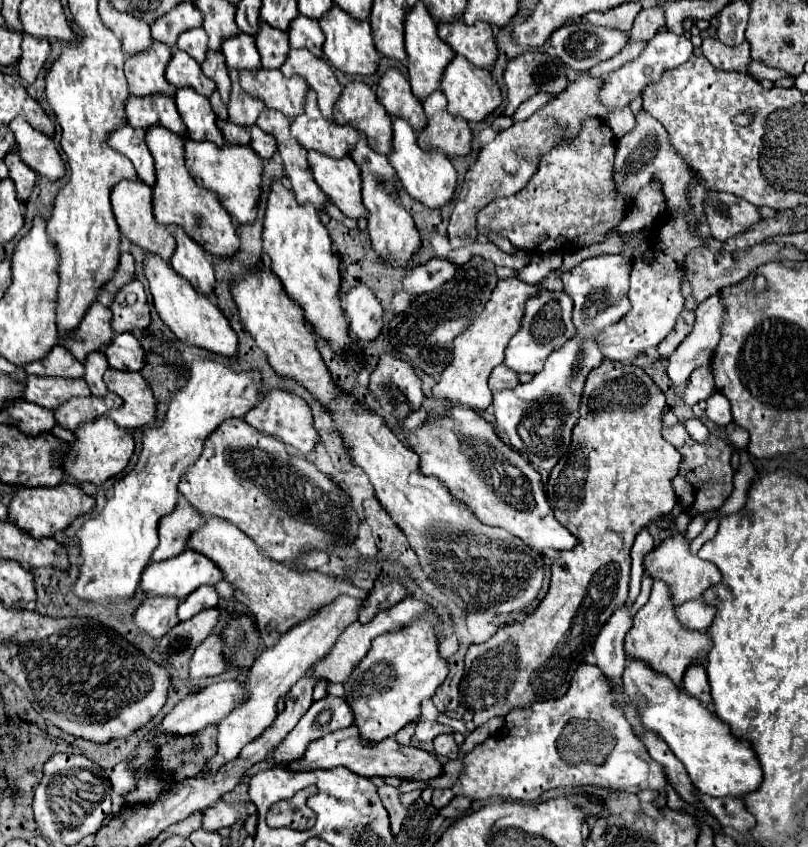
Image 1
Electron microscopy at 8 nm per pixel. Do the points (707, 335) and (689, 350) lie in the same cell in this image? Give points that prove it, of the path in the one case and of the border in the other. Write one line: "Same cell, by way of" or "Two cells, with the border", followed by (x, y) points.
Same cell, by way of (698, 341)

